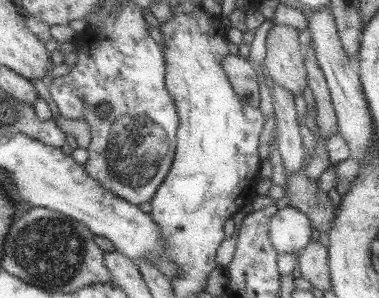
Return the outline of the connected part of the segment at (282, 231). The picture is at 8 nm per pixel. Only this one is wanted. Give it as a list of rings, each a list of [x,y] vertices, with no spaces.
[[[291,205],[278,208],[268,225],[268,238],[277,255],[299,253],[312,240],[311,233],[307,216]]]

